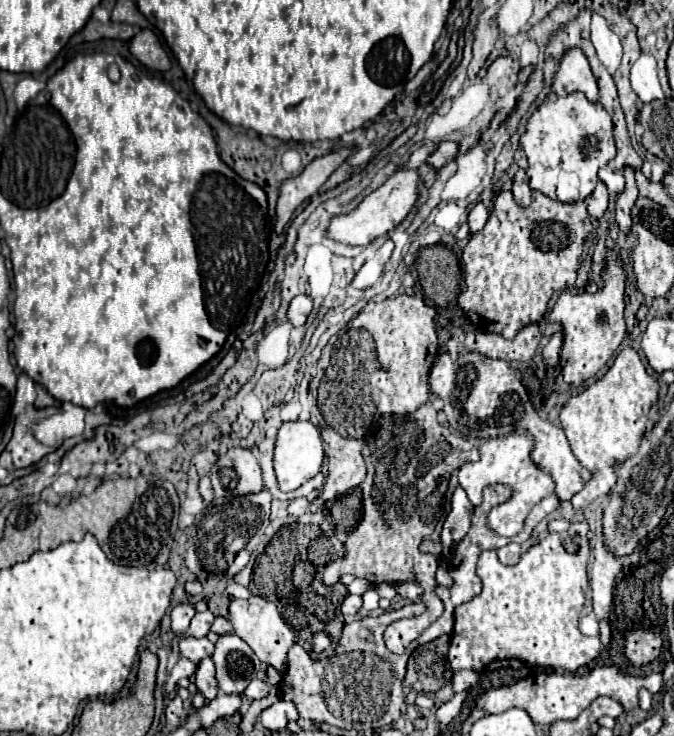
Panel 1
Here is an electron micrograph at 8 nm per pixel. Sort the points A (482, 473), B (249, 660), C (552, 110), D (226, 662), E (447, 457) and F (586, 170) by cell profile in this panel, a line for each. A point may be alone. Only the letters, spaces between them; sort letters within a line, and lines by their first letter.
A
B D
C F
E

